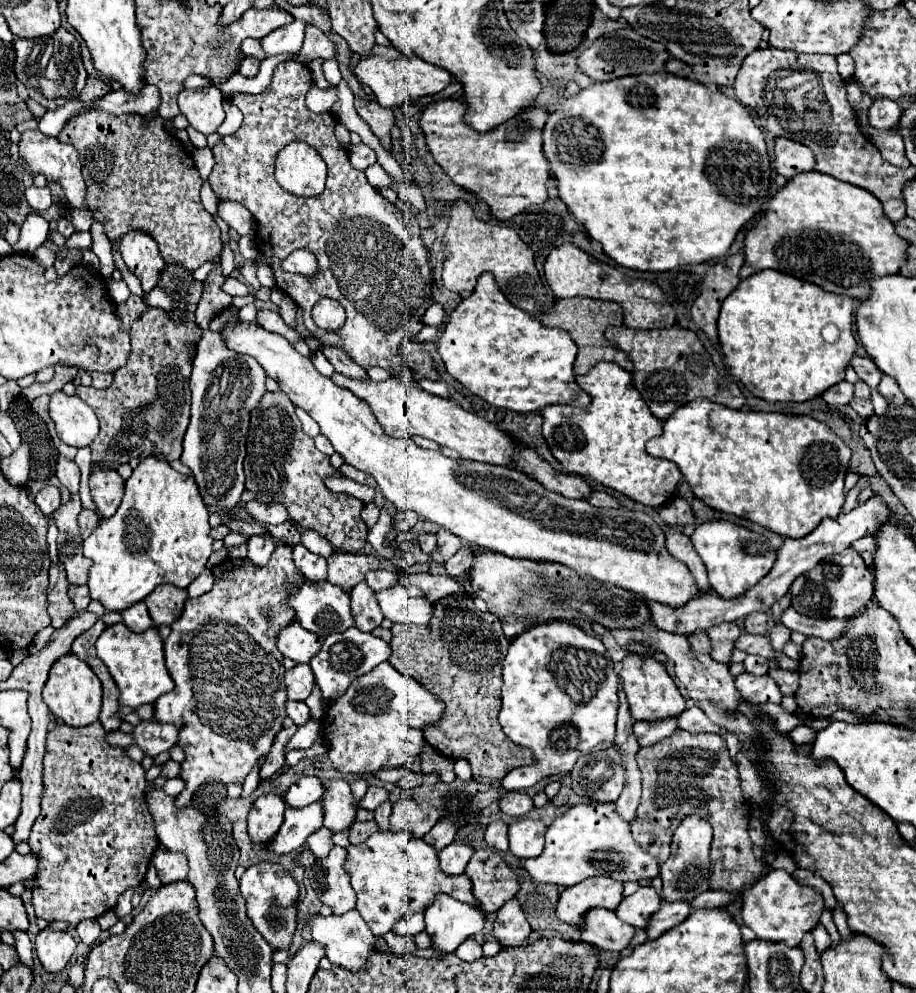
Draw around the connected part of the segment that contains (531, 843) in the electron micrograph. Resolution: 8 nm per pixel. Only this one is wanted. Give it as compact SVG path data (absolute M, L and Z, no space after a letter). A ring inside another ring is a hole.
M518 819L510 825L510 853L518 859L538 857L544 849L546 825L540 819Z

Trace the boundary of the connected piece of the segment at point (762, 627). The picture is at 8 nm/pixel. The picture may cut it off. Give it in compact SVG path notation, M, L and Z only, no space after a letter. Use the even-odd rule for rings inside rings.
M750 613L746 619L744 619L744 629L748 633L754 633L754 635L766 635L766 621L768 621L768 615L766 613Z

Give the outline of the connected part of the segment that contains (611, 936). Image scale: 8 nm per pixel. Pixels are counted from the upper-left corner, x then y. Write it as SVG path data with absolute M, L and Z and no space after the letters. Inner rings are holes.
M592 909L586 913L580 939L598 947L598 949L622 951L630 945L634 931L636 929L632 925L620 921L614 911Z

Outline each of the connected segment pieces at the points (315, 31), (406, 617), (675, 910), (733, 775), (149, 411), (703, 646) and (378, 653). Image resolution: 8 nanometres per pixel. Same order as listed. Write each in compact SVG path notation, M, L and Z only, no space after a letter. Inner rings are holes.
M308 25L306 27L306 39L304 39L304 45L298 51L298 55L302 57L304 63L318 59L318 57L332 59L332 57L336 57L336 45L332 45L332 41L328 41L328 37L318 27Z
M394 585L376 593L382 615L394 623L428 625L432 617L432 601L424 597L416 585Z
M662 901L662 907L656 915L652 915L650 919L650 927L648 927L648 939L656 939L662 933L666 933L668 929L680 925L688 915L690 915L690 905L688 903L666 903Z
M676 729L676 733L664 741L640 749L636 759L642 771L642 799L636 809L636 819L630 823L636 843L656 859L666 861L676 827L686 815L696 813L710 821L714 829L710 849L710 887L738 891L754 885L762 877L764 865L752 853L752 841L748 835L750 805L742 795L738 769L728 757L724 739L712 733L692 735Z
M196 281L192 285L192 289L188 291L188 317L184 317L184 321L180 321L180 325L176 325L176 321L172 321L162 309L154 309L148 307L142 297L138 295L130 295L124 303L120 303L118 309L118 317L124 323L124 327L128 327L130 339L132 339L132 353L128 363L116 371L114 375L114 383L100 391L94 387L84 387L80 385L76 389L76 395L80 399L84 399L96 413L96 417L100 419L100 433L98 437L92 441L90 451L92 451L92 465L100 465L102 469L118 469L122 463L130 463L130 459L144 459L144 457L160 457L164 461L176 461L180 459L182 453L182 437L186 433L188 421L190 421L190 389L188 389L188 379L190 379L190 353L188 349L200 341L202 337L202 329L196 325L194 321L194 311L200 299L194 297L202 297L202 283Z
M696 631L694 635L688 635L688 641L692 643L694 651L702 651L702 653L710 653L710 641L706 637L704 631Z
M350 627L344 633L336 633L336 635L328 635L322 643L320 653L310 661L310 667L314 671L314 679L322 691L322 699L324 703L332 703L338 697L342 697L348 689L348 685L356 679L362 677L366 673L370 673L374 667L378 667L380 663L388 661L390 657L390 645L378 637L374 637L372 633L364 633L356 627Z

